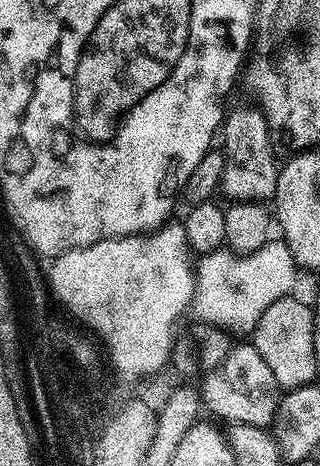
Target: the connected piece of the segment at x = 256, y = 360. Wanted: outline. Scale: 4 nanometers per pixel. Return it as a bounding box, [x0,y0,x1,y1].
[198,344,282,427]

